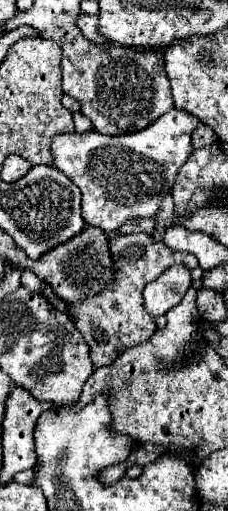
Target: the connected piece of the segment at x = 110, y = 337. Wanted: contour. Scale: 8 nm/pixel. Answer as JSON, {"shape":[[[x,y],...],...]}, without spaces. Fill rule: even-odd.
{"shape":[[[137,233],[137,235],[109,235],[111,251],[115,253],[115,279],[113,285],[101,291],[99,295],[85,299],[79,305],[69,305],[69,313],[75,317],[77,329],[83,333],[85,341],[91,347],[91,361],[101,365],[111,365],[125,349],[135,347],[143,341],[147,341],[155,333],[155,321],[143,311],[143,299],[141,291],[143,287],[157,279],[165,269],[179,263],[187,269],[197,267],[197,259],[191,253],[171,251],[163,241],[155,241],[149,233]]]}

